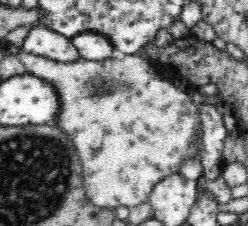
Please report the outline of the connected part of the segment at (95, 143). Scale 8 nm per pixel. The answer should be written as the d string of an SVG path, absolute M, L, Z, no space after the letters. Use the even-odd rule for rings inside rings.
M19 47L16 57L23 64L24 70L27 74L33 74L35 77L47 82L47 85L53 89L57 98L57 125L59 129L69 137L69 141L73 141L75 149L77 149L77 155L81 159L82 164L82 186L85 197L91 202L91 205L98 207L101 210L113 210L117 207L132 208L135 206L141 206L142 203L149 202L150 197L154 193L154 187L163 182L166 178L171 176L178 176L179 171L189 163L189 161L197 161L200 165L203 165L203 123L201 116L199 116L199 109L195 100L191 99L189 92L183 92L179 90L171 81L164 79L155 70L151 61L141 53L137 54L120 54L114 52L112 55L104 56L103 59L85 59L79 56L79 59L73 60L61 60L51 59L50 56L35 55L29 51L25 51L22 47Z

